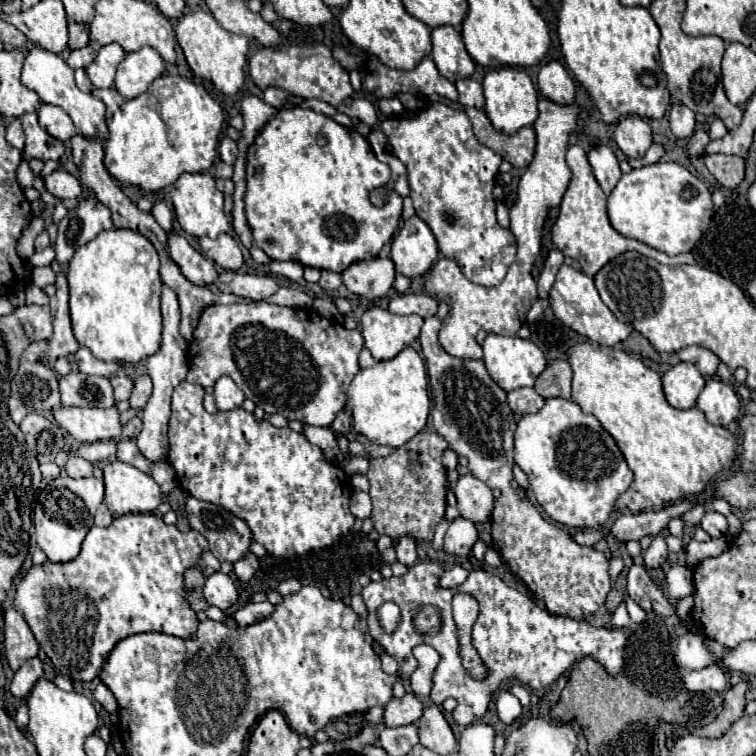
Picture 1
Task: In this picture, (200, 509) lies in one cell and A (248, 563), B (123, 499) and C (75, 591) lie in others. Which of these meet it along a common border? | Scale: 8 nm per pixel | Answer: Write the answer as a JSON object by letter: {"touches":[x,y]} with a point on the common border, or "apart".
{"A":{"touches":[241,557]},"B":"apart","C":{"touches":[202,535]}}

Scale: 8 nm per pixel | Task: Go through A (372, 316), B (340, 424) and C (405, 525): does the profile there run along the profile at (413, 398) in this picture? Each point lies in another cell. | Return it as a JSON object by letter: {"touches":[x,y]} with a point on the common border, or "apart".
{"A":{"touches":[395,355]},"B":{"touches":[350,420]},"C":{"touches":[410,439]}}

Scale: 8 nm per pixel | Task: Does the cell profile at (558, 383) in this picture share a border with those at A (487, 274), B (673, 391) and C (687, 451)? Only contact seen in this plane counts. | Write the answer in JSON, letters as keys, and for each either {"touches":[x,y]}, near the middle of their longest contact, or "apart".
{"A":"apart","B":"apart","C":{"touches":[571,377]}}

